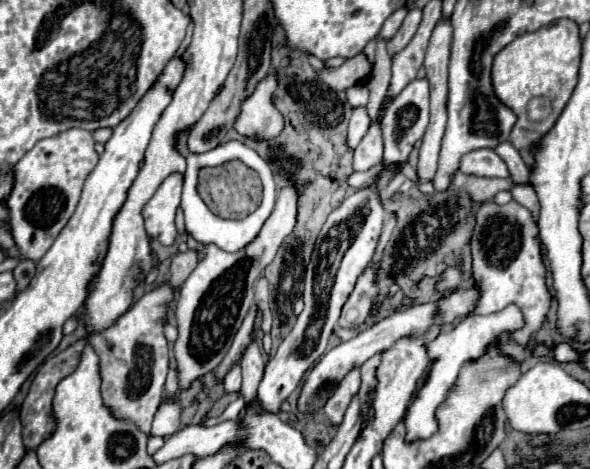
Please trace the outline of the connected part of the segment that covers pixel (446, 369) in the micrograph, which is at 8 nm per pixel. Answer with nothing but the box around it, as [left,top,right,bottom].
[404,304,524,442]

